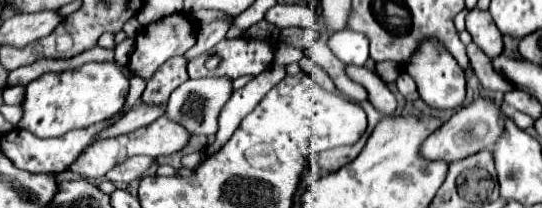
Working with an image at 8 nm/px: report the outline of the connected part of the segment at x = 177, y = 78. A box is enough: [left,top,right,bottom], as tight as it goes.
[141,56,187,104]

